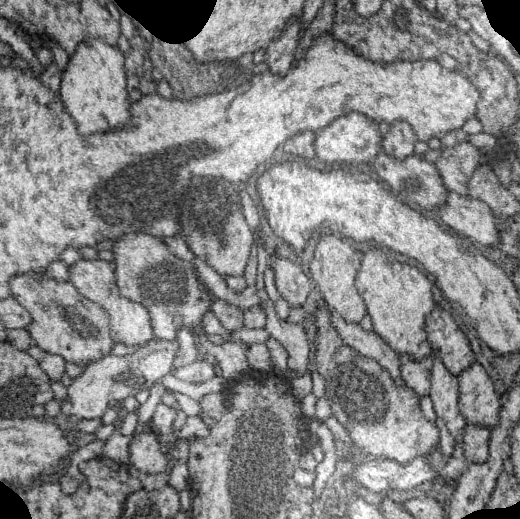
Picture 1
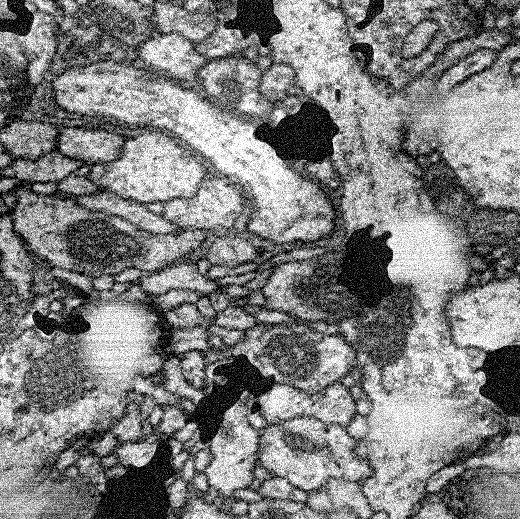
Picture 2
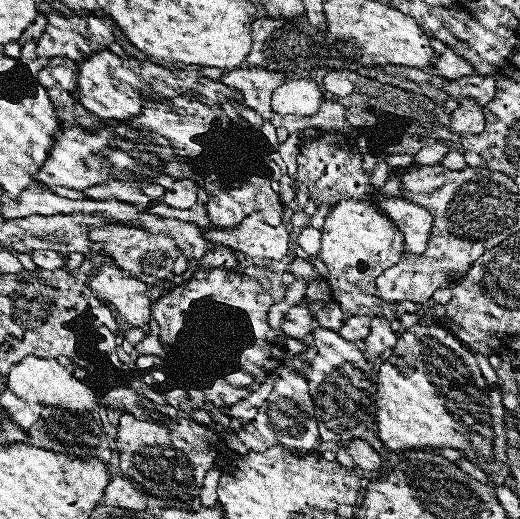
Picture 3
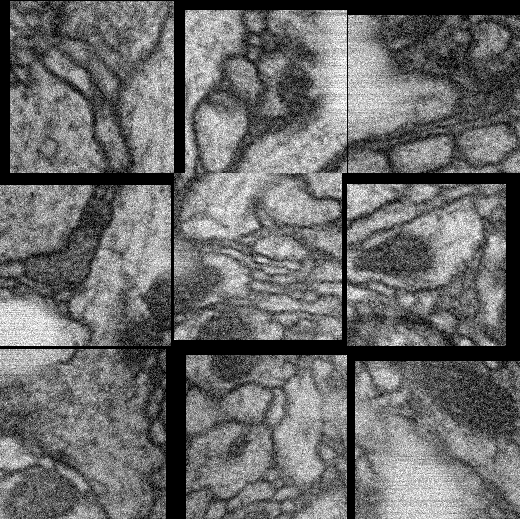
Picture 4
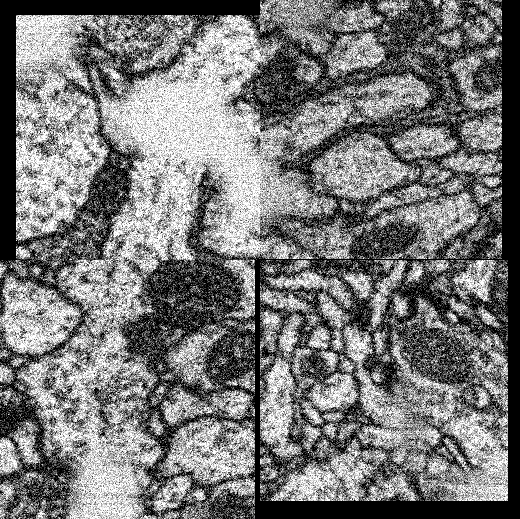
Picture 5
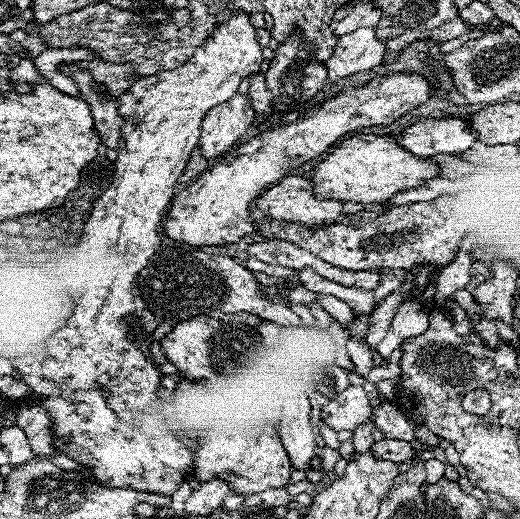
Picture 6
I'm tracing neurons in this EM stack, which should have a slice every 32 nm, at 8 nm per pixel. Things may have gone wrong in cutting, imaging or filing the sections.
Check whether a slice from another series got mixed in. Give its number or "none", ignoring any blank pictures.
3

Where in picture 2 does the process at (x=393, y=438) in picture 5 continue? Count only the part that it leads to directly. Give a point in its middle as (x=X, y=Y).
(x=138, y=458)

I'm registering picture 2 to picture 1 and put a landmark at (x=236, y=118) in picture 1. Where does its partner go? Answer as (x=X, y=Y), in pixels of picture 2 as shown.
(x=399, y=210)

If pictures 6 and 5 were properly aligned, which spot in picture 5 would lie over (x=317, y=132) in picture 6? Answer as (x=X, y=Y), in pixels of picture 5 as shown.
(x=314, y=125)

